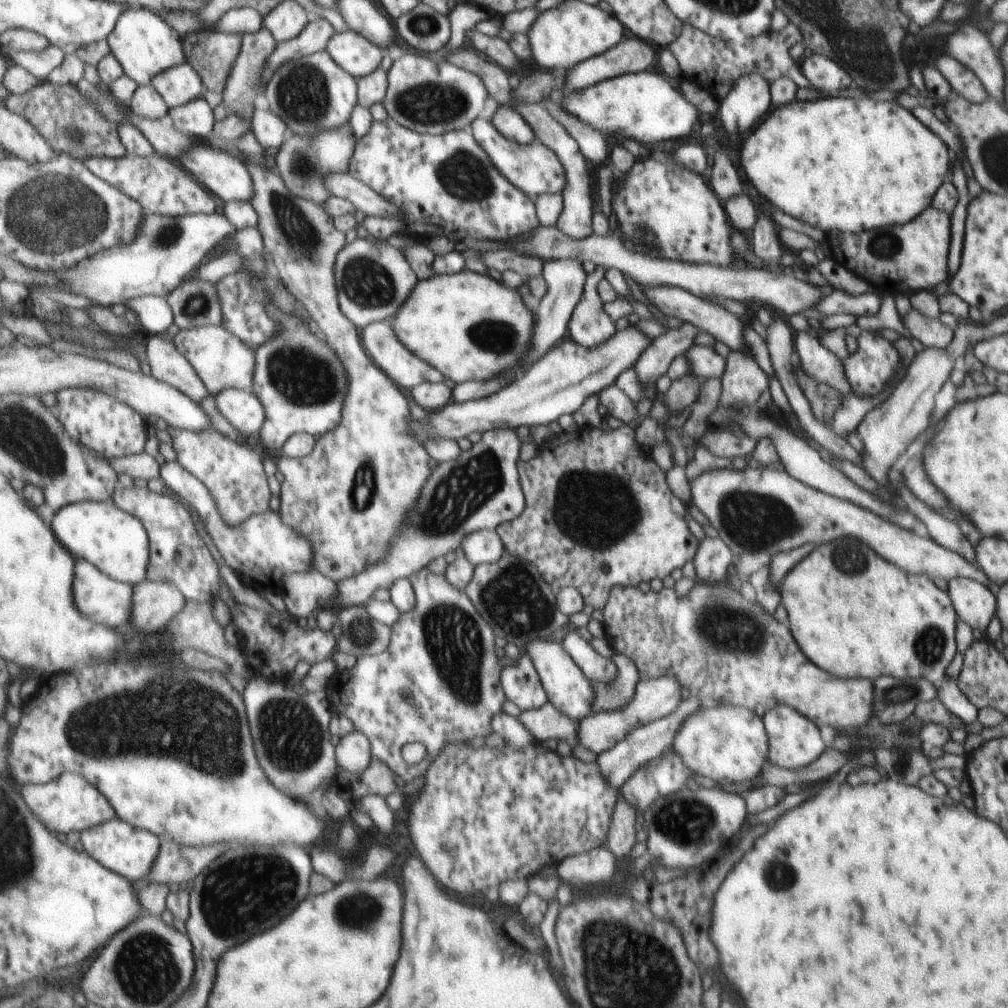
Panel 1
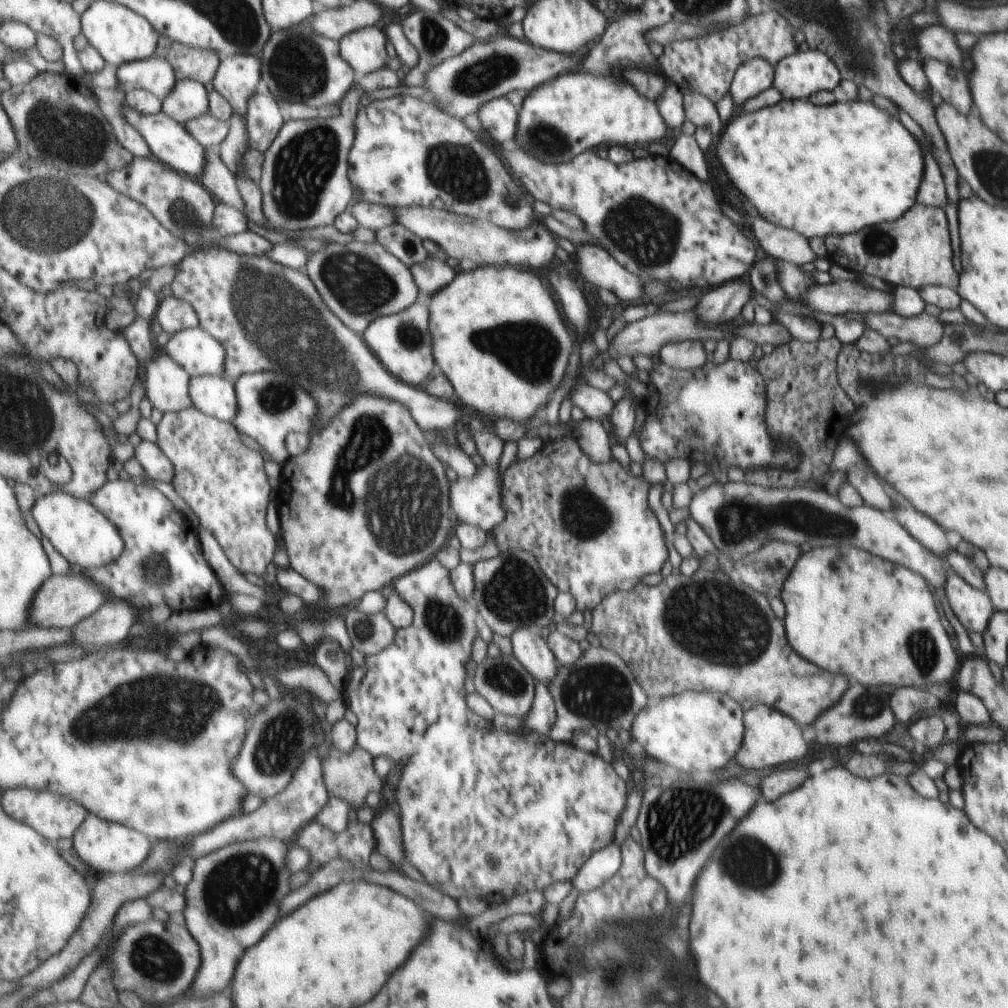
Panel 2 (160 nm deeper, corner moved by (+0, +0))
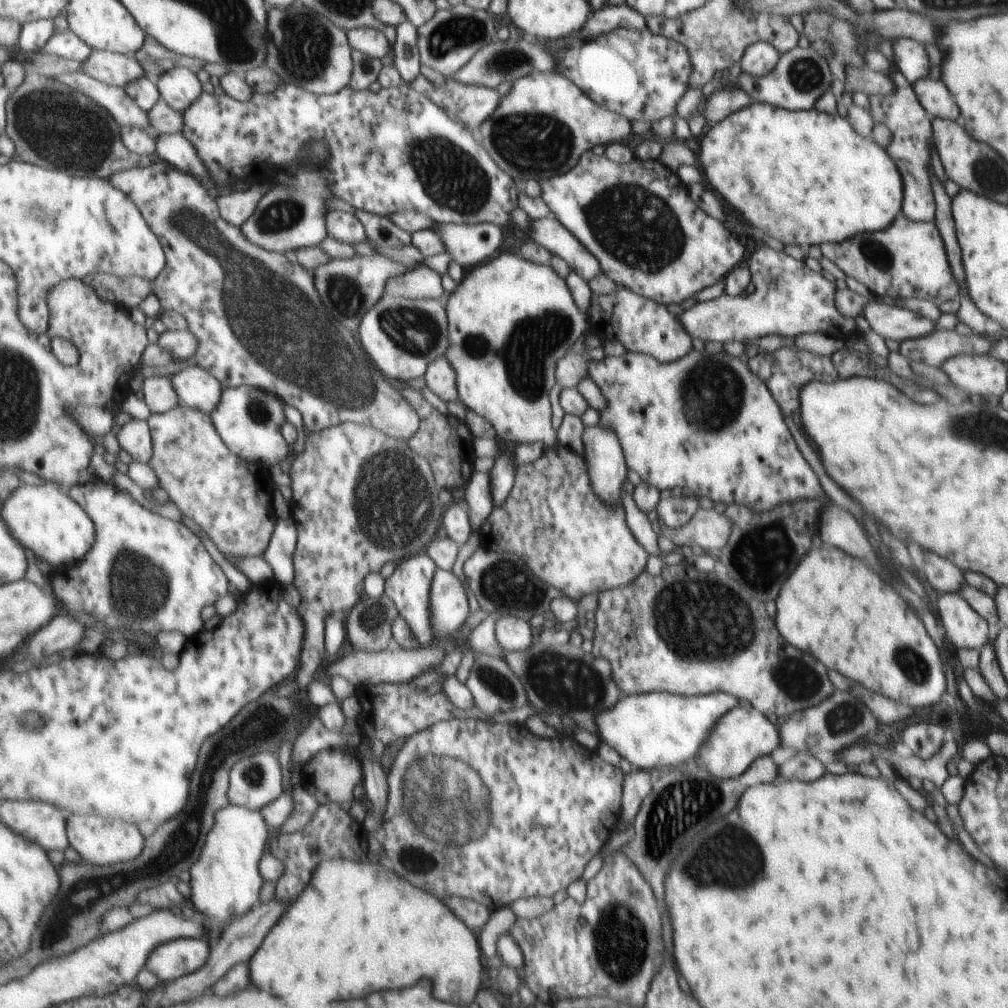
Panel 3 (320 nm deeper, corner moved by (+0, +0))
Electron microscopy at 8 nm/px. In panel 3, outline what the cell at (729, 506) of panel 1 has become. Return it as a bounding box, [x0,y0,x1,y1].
[664,508,729,555]

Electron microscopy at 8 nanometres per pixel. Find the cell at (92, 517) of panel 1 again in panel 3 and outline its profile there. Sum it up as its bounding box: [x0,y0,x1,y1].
[2,482,97,568]

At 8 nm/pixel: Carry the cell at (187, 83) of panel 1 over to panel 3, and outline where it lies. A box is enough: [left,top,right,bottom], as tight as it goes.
[82,49,147,88]

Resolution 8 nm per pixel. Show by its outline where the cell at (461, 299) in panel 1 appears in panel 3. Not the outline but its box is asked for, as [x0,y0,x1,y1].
[445,252,588,447]

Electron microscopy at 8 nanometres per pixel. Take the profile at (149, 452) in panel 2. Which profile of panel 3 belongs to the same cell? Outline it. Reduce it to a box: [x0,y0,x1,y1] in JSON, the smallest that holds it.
[117,419,154,464]

